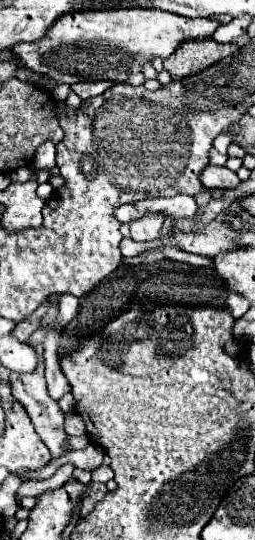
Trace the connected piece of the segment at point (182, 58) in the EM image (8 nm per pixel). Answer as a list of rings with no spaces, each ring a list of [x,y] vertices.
[[[212,39],[188,41],[188,45],[180,45],[180,49],[176,49],[176,53],[168,61],[164,61],[164,69],[172,75],[174,81],[180,81],[208,69],[210,65],[232,55],[234,51],[238,51],[238,47],[232,43],[220,45]]]

